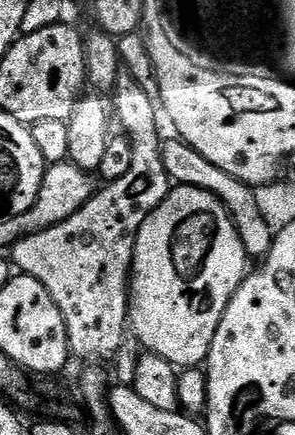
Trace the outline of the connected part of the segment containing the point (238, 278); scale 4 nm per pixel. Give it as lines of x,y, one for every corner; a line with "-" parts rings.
181,185
175,186
170,194
166,196
164,202
146,218
144,225
140,225
140,233
134,246
134,265
130,269
130,286
128,288
128,327
132,335
135,335
146,346
143,348
149,354
164,357
168,362
173,363
175,368
194,369
205,364
212,345
212,337
216,337
216,329
224,317
224,309
228,309
228,301
232,301
236,289
248,274
246,263
248,264
248,256
242,244
238,226
230,219
230,214
226,212
222,200
217,199
215,195
208,193
204,189

